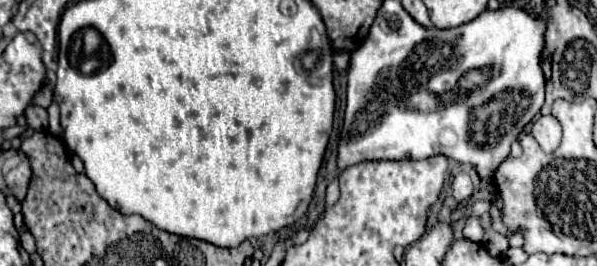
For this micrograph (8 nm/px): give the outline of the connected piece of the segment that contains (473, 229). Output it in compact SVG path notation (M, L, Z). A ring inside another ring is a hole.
M466 216L464 218L464 228L462 228L462 234L468 238L468 240L474 240L474 242L482 242L482 236L484 236L484 228L482 228L482 216Z

